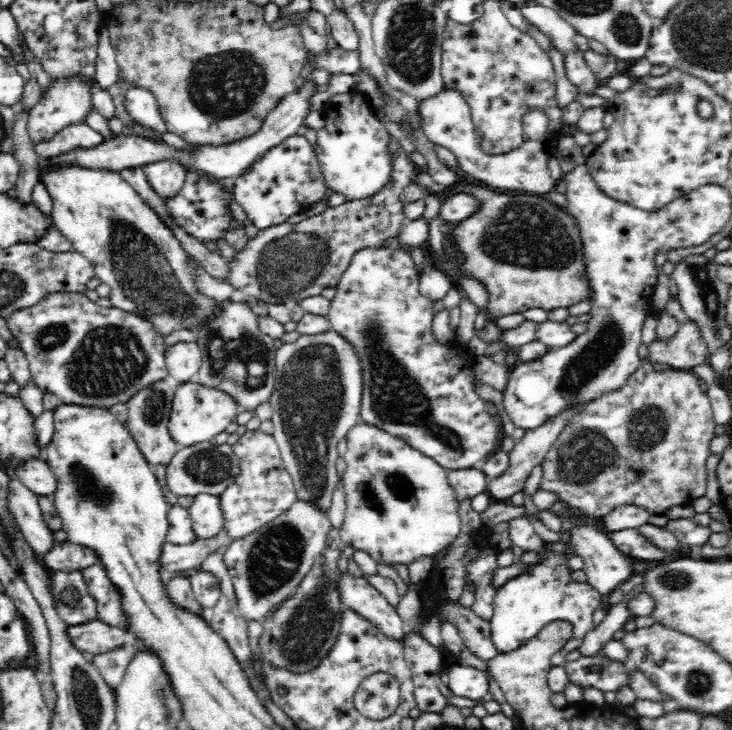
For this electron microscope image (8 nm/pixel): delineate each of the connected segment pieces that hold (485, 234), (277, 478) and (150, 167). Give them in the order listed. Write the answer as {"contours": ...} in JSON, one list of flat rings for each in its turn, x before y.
{"contours":[[[466,181,458,183,457,185,452,186,449,190,449,195,459,194,463,192,464,194,469,194,473,196,479,202,478,210,474,211,474,214,471,214,466,220,462,220,460,223,455,224,452,229,451,235,453,236,454,244,458,248,458,252,462,254,464,262,458,264,458,268,462,275,473,276,477,278,479,282,483,282,485,289,488,293,487,308,484,308,488,319,497,319,501,316,506,316,506,314,516,314,516,312,524,312,529,308,541,308,544,310,554,310,556,308,568,308,572,304,577,302,582,302,591,296,591,290,589,289,589,282,587,282,587,276,583,261,583,252,582,252,582,239,580,236,580,231,578,231,578,226,574,217,570,216,566,210,560,206,553,203,547,198,541,198,536,194,522,194,522,193,509,193,509,192,500,192,496,193,493,189,488,189,480,185,474,185,471,181]],[[260,430,247,431,232,445,232,451,240,461,240,474,219,498,224,517,223,528,230,538,238,540,286,513,297,499,294,482,284,469,282,454,272,435,264,434]],[[172,161,151,162,141,168,150,186,163,198,174,196,184,184,187,169]]]}

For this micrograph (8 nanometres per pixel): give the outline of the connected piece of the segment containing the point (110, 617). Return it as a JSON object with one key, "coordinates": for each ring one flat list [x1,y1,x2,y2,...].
{"coordinates":[[102,564,83,569,81,573,88,592,97,602,97,618,106,624,125,630,127,622,121,609,121,596,108,579]]}

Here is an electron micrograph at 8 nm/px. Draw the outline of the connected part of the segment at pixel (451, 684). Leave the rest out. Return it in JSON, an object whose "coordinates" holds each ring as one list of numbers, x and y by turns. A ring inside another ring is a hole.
{"coordinates":[[462,662,444,669,444,681,456,696,483,703,489,698,487,674]]}

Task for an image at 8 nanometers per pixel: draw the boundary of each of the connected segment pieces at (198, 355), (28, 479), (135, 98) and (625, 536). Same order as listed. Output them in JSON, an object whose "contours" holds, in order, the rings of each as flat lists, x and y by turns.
{"contours":[[[196,341,177,342,164,349,167,374,179,384,195,379,202,362,202,353]],[[30,458,16,468,14,475,24,486,38,496,54,495,56,477,43,458]],[[128,84,129,90,124,105,132,121,165,133,166,122,159,111,158,103,150,91]],[[626,528,618,532,610,532,608,535,616,548,628,558,660,563,668,556,658,543,651,543,637,528]]]}

